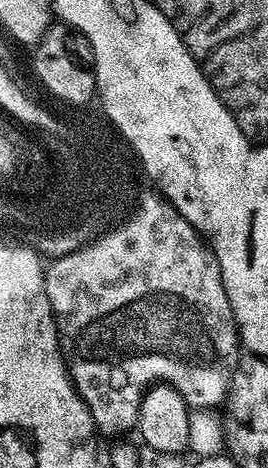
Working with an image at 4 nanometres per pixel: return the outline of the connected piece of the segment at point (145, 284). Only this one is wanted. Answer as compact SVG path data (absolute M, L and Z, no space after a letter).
M145 197L141 201L140 210L143 217L131 222L131 226L113 234L113 238L108 238L107 241L90 243L68 255L53 257L49 261L50 264L47 263L44 272L46 296L52 305L52 315L56 317L56 333L60 336L60 353L64 356L68 377L80 393L81 400L88 405L88 411L92 413L92 423L101 435L124 434L128 429L133 429L140 415L140 402L144 399L144 391L157 384L173 386L186 400L189 408L219 407L228 397L232 377L237 364L240 363L240 335L236 329L236 317L230 308L230 300L226 296L226 288L222 284L218 260L200 233L176 211L175 206L163 197L155 197Z

